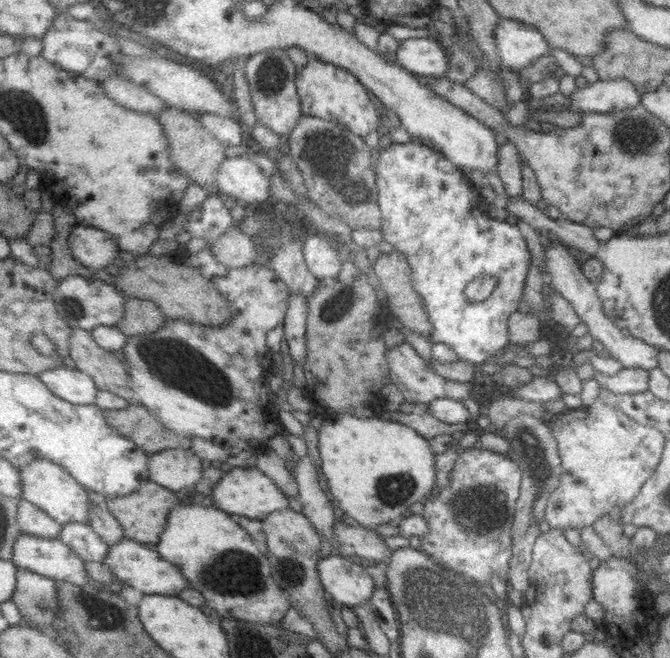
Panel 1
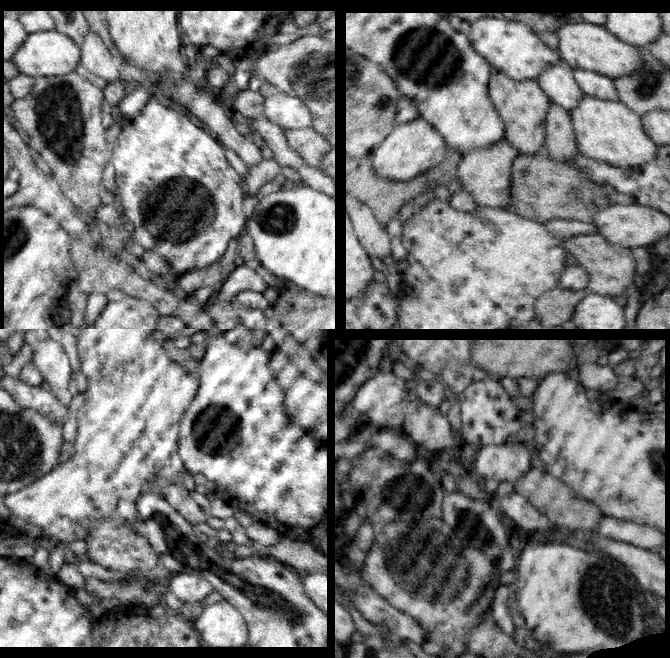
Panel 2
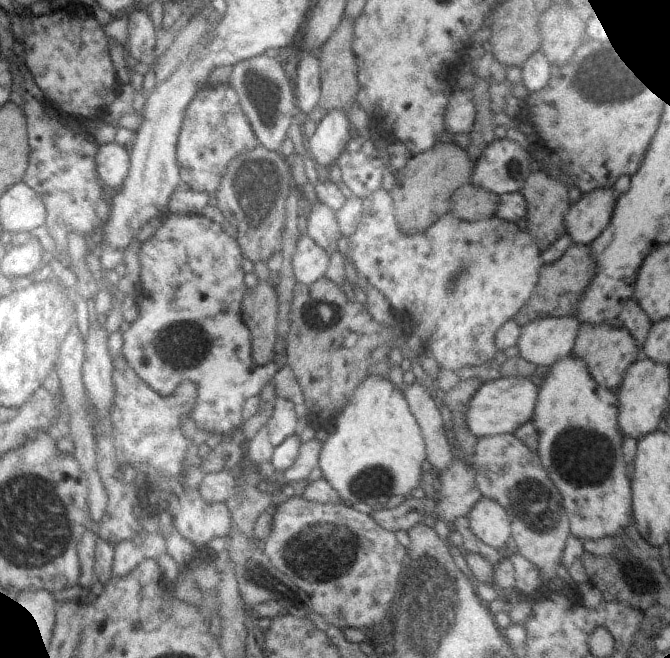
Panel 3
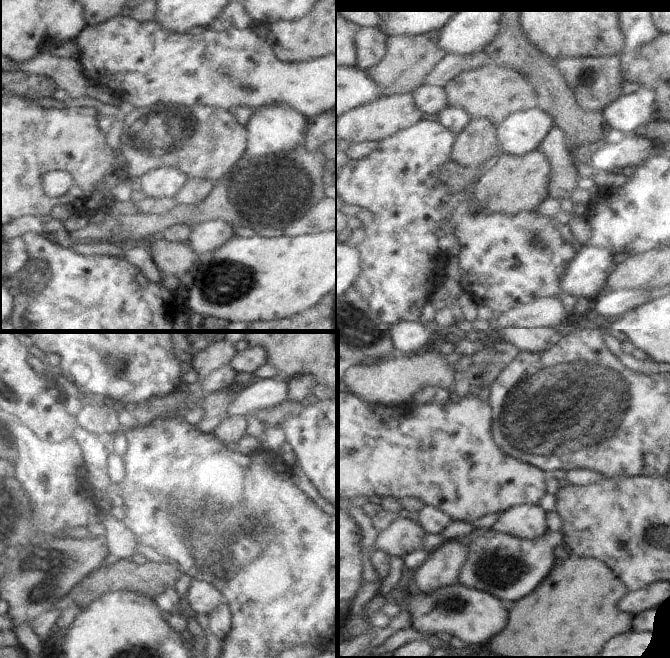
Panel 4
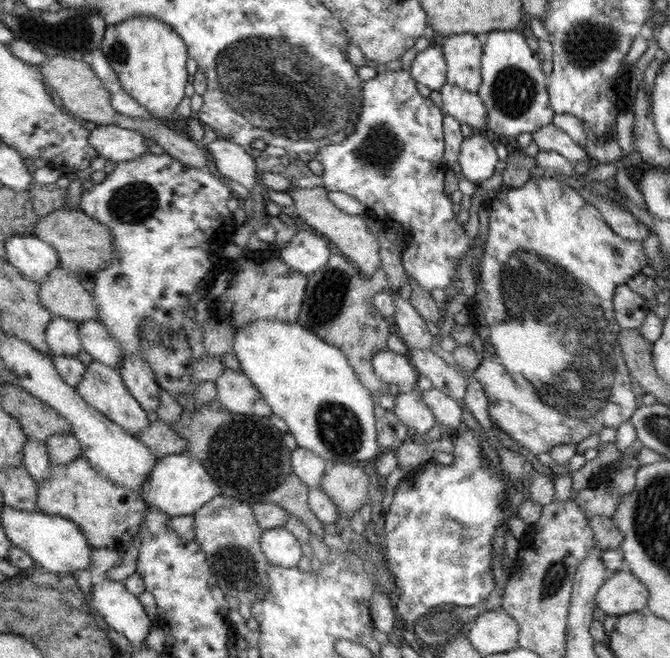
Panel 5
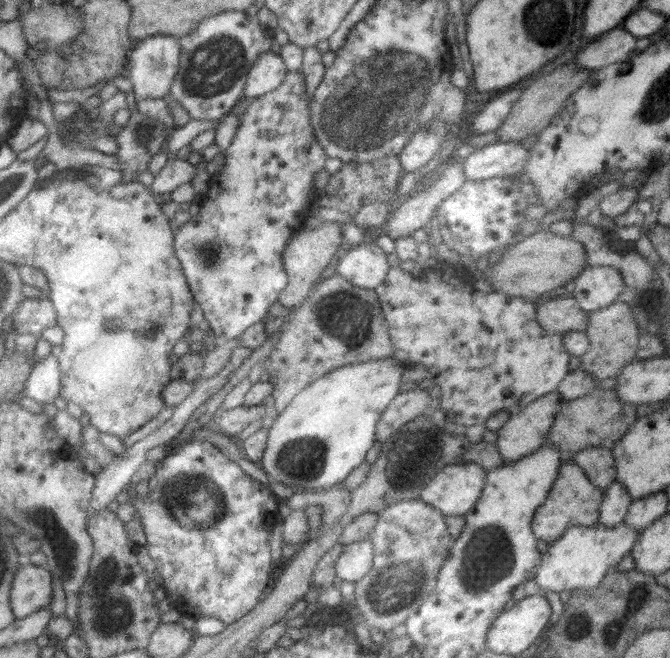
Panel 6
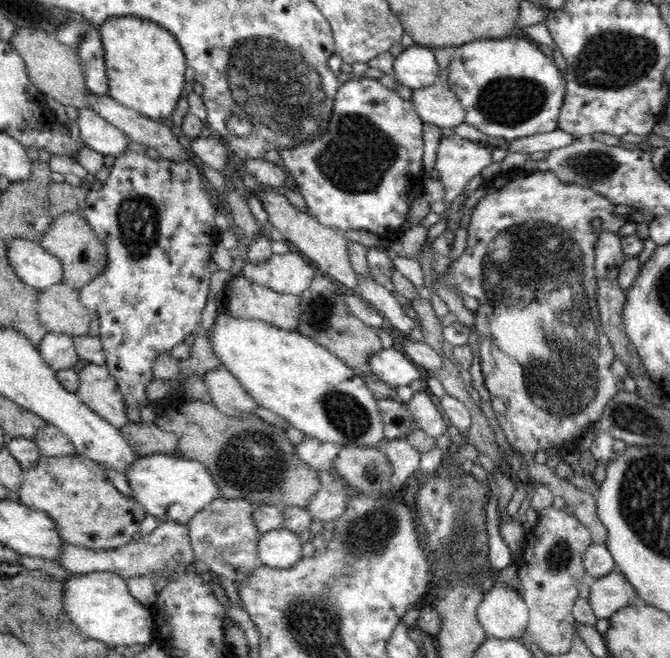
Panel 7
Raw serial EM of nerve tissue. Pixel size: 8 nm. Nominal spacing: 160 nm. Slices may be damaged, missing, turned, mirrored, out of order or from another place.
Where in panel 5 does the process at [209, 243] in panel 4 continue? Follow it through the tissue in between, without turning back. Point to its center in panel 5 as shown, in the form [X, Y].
[310, 468]

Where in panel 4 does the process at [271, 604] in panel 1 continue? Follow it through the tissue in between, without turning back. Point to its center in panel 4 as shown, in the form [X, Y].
[142, 64]

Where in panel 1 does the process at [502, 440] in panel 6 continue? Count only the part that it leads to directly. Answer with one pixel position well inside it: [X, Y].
[177, 468]

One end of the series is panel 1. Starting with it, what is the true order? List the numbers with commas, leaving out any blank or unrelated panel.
1, 3, 2, 6, 4, 5, 7

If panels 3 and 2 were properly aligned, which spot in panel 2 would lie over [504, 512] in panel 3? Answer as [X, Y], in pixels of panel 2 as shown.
[295, 102]

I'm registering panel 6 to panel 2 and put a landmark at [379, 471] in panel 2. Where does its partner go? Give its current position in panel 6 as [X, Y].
[342, 201]

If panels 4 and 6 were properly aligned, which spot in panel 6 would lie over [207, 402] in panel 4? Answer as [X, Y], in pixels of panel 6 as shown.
[209, 401]

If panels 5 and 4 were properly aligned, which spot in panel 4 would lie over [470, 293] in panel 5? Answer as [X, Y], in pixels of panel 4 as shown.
[289, 461]

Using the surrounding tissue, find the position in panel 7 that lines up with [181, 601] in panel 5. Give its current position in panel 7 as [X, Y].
[186, 608]

